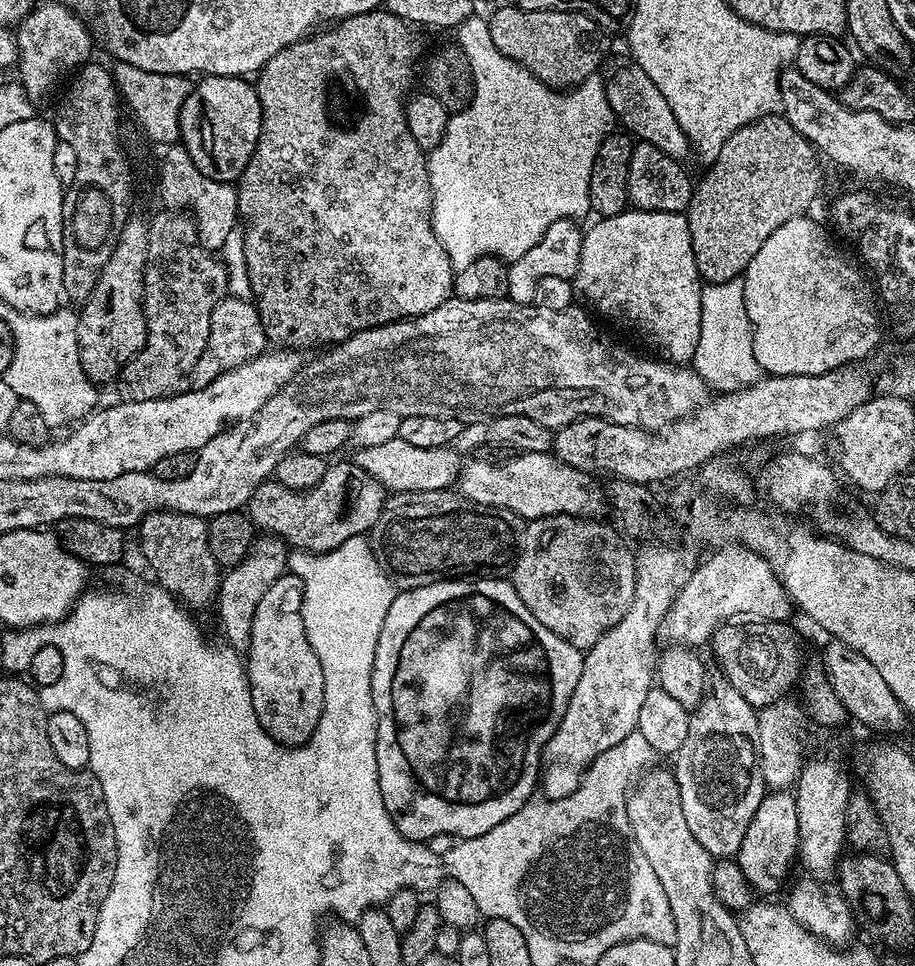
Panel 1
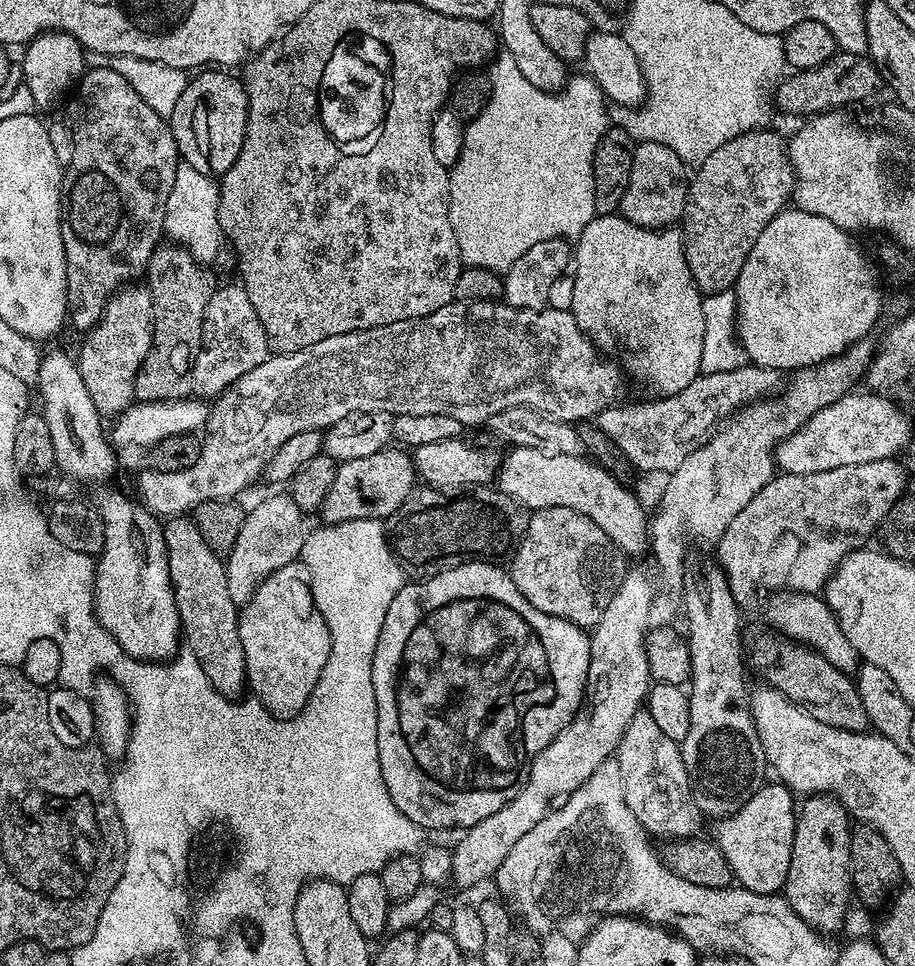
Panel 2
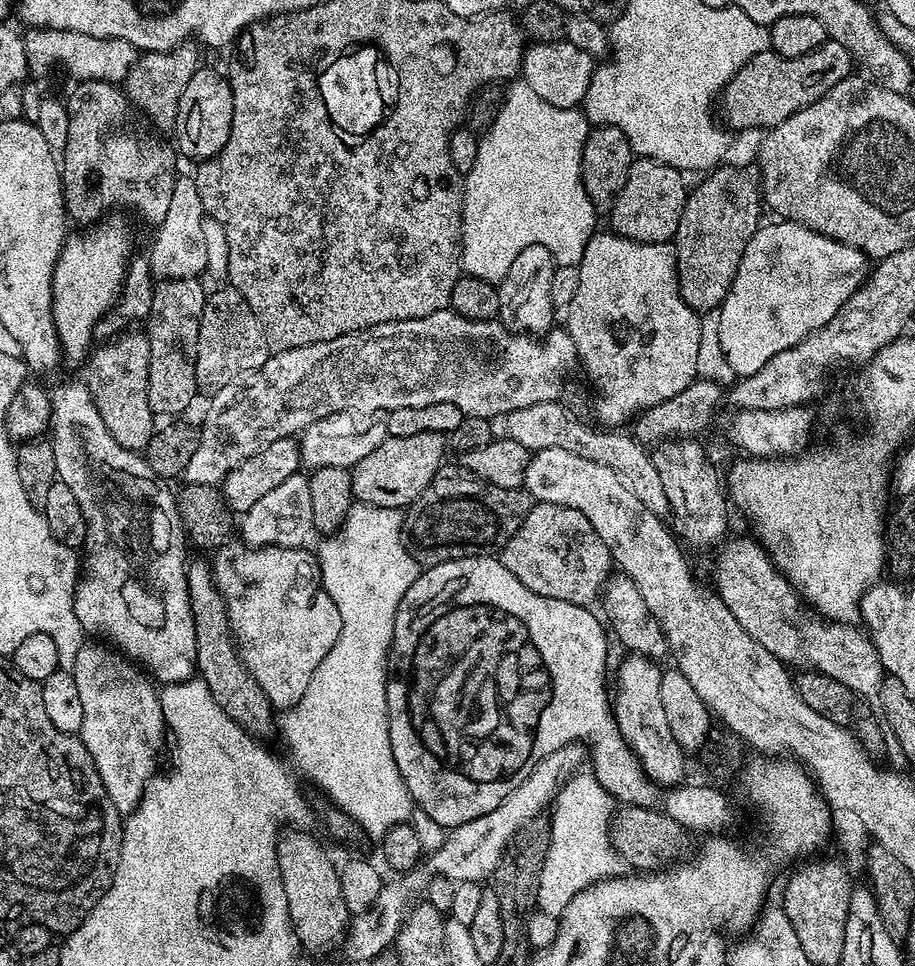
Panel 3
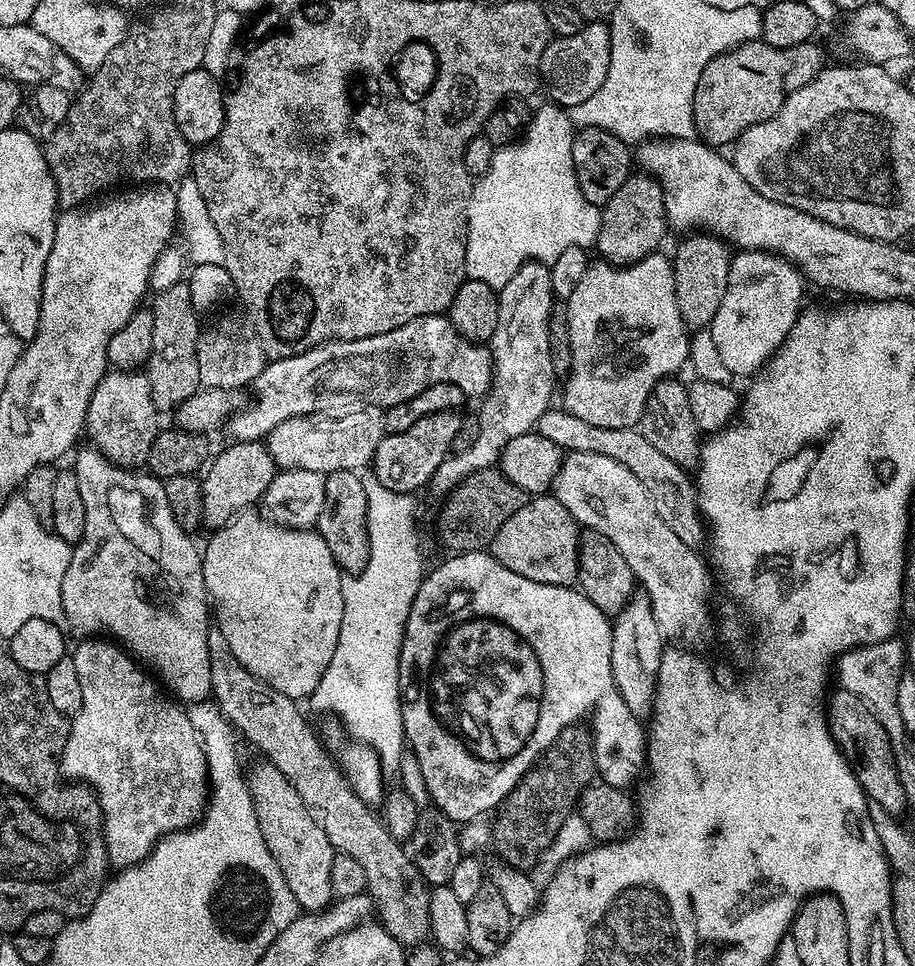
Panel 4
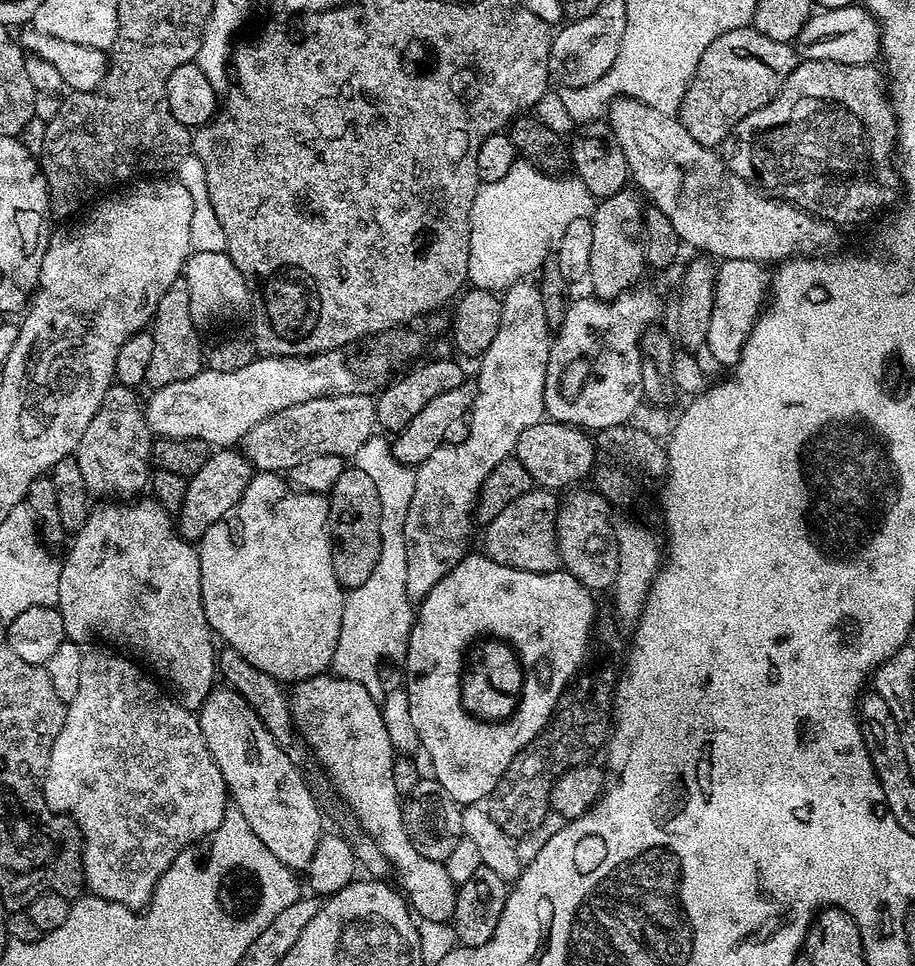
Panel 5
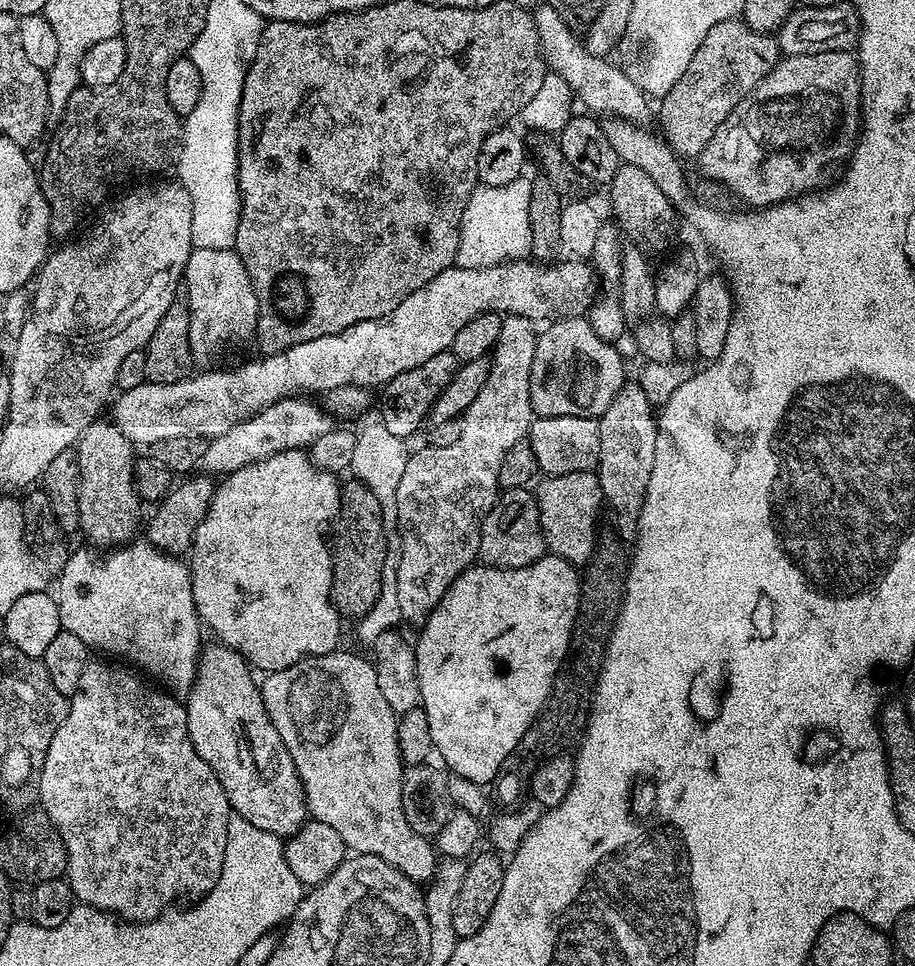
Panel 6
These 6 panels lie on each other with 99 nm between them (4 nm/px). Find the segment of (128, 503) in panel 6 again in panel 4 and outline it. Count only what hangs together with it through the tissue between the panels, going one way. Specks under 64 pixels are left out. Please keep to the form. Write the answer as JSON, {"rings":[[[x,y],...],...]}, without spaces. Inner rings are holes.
{"rings":[[[109,370],[104,373],[90,398],[86,436],[92,439],[89,441],[110,462],[119,468],[136,470],[147,465],[150,446],[162,428],[159,418],[150,382],[143,371]]]}

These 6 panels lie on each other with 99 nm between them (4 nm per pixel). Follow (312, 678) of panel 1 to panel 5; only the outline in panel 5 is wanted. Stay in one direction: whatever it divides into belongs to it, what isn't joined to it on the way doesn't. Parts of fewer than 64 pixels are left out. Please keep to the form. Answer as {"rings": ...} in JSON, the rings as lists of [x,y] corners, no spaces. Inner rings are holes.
{"rings":[[[257,471],[252,480],[246,486],[246,490],[228,515],[223,516],[206,534],[198,541],[200,554],[200,581],[202,582],[202,606],[208,619],[208,625],[213,633],[225,641],[227,647],[233,648],[250,666],[257,668],[262,674],[272,676],[281,682],[297,682],[309,680],[312,676],[329,671],[334,650],[338,646],[338,634],[342,630],[342,610],[344,609],[345,589],[341,588],[338,578],[334,574],[334,562],[332,561],[332,538],[328,531],[328,501],[319,492],[301,490],[293,486],[287,479],[283,480],[279,471]]]}

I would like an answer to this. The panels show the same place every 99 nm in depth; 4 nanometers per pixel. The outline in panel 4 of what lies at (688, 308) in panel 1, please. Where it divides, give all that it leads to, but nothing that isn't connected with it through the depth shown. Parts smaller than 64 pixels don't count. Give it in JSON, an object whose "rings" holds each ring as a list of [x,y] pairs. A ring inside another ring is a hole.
{"rings":[[[649,254],[636,261],[635,264],[625,264],[623,266],[609,264],[603,258],[597,259],[597,264],[596,261],[589,263],[586,274],[582,274],[582,279],[578,281],[578,286],[574,289],[574,294],[570,294],[570,298],[566,301],[570,332],[570,351],[573,357],[571,359],[570,372],[562,384],[562,388],[564,387],[562,407],[564,411],[574,414],[574,418],[582,418],[582,422],[590,422],[590,426],[606,426],[607,428],[637,427],[643,418],[643,410],[647,404],[647,399],[650,398],[656,384],[662,379],[675,377],[677,375],[676,371],[688,364],[690,332],[682,322],[682,314],[678,314],[678,302],[674,298],[674,270],[672,269],[672,261],[667,255],[665,257],[660,255]]]}

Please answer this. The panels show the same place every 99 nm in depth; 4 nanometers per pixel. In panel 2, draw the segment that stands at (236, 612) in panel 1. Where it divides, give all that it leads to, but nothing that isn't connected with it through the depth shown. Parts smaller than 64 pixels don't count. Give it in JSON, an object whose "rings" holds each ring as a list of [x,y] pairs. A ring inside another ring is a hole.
{"rings":[[[283,495],[268,496],[245,511],[242,530],[238,530],[238,542],[234,542],[234,550],[230,550],[224,566],[226,586],[230,586],[230,598],[238,606],[247,604],[259,590],[260,583],[270,574],[300,560],[306,516],[296,505],[292,495]]]}

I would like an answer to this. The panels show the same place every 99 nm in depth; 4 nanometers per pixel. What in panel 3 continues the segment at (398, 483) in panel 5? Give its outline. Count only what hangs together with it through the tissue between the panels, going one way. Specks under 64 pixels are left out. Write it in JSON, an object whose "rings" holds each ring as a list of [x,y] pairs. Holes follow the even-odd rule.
{"rings":[[[356,502],[348,511],[348,517],[340,525],[340,531],[325,535],[321,539],[324,541],[320,544],[320,552],[318,551],[318,563],[322,587],[334,602],[334,606],[338,606],[338,614],[342,614],[342,630],[338,634],[338,642],[334,642],[330,654],[326,654],[326,658],[322,658],[322,663],[318,666],[314,678],[310,678],[310,686],[306,690],[306,694],[302,694],[299,702],[283,713],[284,740],[288,743],[288,752],[292,755],[297,770],[312,780],[320,780],[321,786],[328,788],[328,796],[336,803],[335,807],[340,812],[351,816],[358,825],[359,831],[361,828],[366,835],[376,836],[376,838],[382,838],[396,824],[409,823],[414,809],[412,795],[406,790],[404,779],[394,762],[394,754],[390,750],[390,730],[388,729],[388,651],[392,649],[394,618],[398,614],[398,606],[402,602],[406,590],[410,590],[410,586],[414,586],[414,582],[422,571],[421,565],[413,558],[407,543],[405,543],[404,518],[405,513],[399,508],[379,508],[373,504]]]}

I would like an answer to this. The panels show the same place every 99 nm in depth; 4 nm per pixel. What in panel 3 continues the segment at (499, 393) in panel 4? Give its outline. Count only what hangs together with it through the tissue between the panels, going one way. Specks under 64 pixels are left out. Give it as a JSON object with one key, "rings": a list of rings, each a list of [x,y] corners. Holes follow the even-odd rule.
{"rings":[[[526,246],[518,258],[514,258],[506,278],[499,281],[500,315],[499,319],[517,334],[543,334],[553,327],[554,309],[550,302],[550,282],[558,265],[546,246]]]}

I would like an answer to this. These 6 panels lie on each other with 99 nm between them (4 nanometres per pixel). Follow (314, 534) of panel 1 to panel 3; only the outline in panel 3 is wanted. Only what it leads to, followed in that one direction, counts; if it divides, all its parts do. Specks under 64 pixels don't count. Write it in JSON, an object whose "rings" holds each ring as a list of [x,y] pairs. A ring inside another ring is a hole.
{"rings":[[[427,432],[426,434],[414,434],[410,438],[398,438],[397,436],[388,436],[362,462],[358,462],[350,469],[352,473],[352,495],[359,503],[373,504],[379,508],[399,508],[407,509],[409,504],[413,504],[430,486],[430,482],[441,471],[440,463],[444,460],[444,440],[445,433]]]}

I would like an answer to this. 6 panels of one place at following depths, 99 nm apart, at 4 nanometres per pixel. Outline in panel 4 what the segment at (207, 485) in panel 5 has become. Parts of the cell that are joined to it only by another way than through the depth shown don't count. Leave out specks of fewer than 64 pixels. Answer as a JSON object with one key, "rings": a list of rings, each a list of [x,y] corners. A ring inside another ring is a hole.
{"rings":[[[243,440],[229,443],[227,446],[229,448],[225,452],[217,451],[211,457],[202,476],[202,524],[205,529],[208,527],[208,530],[222,527],[236,513],[245,511],[249,506],[259,505],[278,471],[274,458],[268,453],[267,443]]]}

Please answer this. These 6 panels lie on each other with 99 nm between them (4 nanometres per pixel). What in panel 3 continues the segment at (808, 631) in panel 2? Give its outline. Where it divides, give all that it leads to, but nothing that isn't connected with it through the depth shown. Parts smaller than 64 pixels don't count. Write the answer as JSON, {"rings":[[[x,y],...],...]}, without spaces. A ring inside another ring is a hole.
{"rings":[[[725,539],[714,555],[714,591],[758,646],[766,646],[789,669],[821,672],[826,678],[834,678],[834,682],[842,682],[842,686],[850,686],[862,699],[879,701],[886,675],[884,666],[876,645],[856,624],[839,624],[812,611],[755,539]]]}

